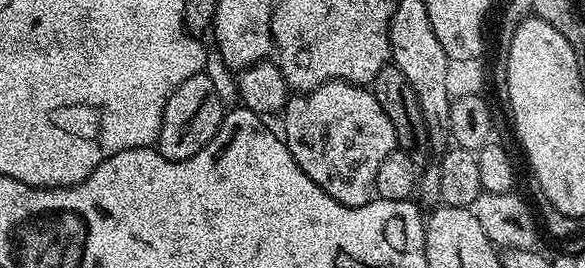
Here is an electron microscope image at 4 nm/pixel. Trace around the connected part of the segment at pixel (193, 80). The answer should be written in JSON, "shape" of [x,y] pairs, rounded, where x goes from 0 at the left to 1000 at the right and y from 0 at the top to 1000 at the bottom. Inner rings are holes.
{"shape":[[[352,272],[318,287],[280,396],[277,422],[277,466],[274,470],[274,515],[270,560],[277,586],[291,601],[318,601],[338,571],[373,496],[373,481],[383,466],[386,425],[385,373],[373,362],[373,332],[366,332],[366,302]]]}

